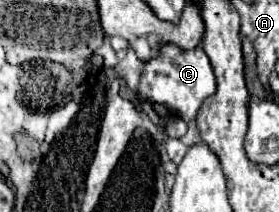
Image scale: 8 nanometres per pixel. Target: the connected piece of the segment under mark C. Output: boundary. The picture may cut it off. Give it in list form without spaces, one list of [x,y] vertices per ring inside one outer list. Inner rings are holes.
[[[166,45],[166,47],[162,47],[162,51],[156,59],[144,63],[138,91],[140,91],[142,99],[154,101],[154,103],[164,103],[172,115],[176,115],[184,121],[190,121],[196,117],[196,111],[204,103],[204,99],[216,91],[216,79],[212,73],[210,59],[202,47],[180,53],[176,47]]]

